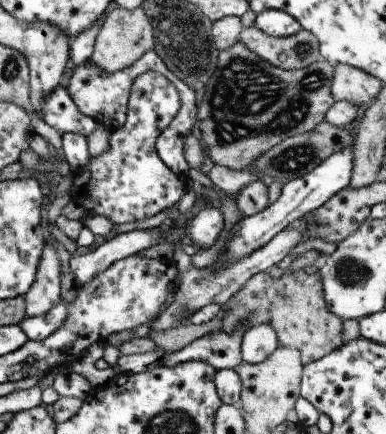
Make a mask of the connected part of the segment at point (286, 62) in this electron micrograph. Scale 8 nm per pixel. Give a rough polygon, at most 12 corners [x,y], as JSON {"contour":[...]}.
{"contour":[[256,26],[239,42],[286,71],[321,59],[318,38],[303,28],[277,38]]}

